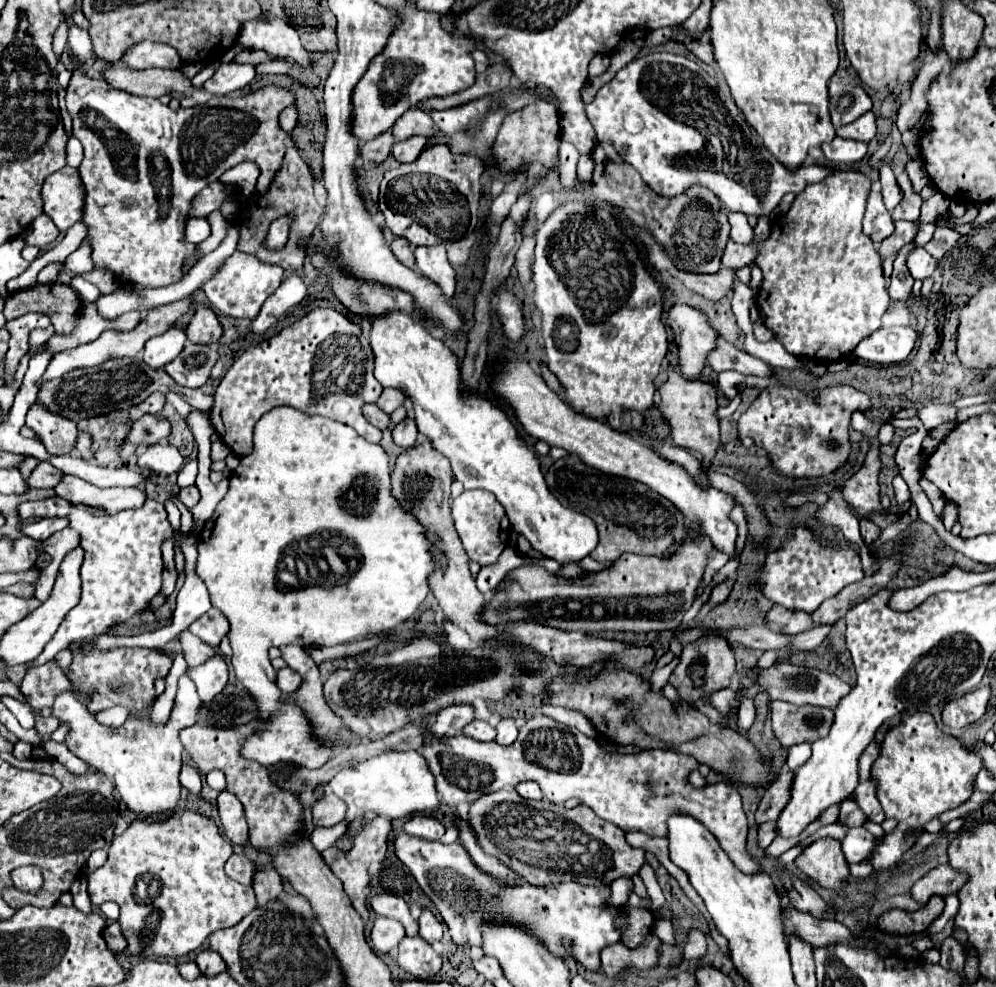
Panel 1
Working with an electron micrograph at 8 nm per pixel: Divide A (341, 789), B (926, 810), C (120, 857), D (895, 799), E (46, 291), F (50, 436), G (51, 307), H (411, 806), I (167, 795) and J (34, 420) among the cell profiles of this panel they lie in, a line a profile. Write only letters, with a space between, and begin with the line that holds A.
A H
B D
C
E G
F J
I

